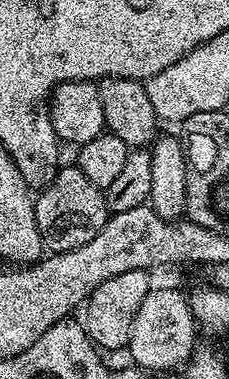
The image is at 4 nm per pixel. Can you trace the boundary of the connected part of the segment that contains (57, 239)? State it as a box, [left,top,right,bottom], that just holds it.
[34,164,110,254]

